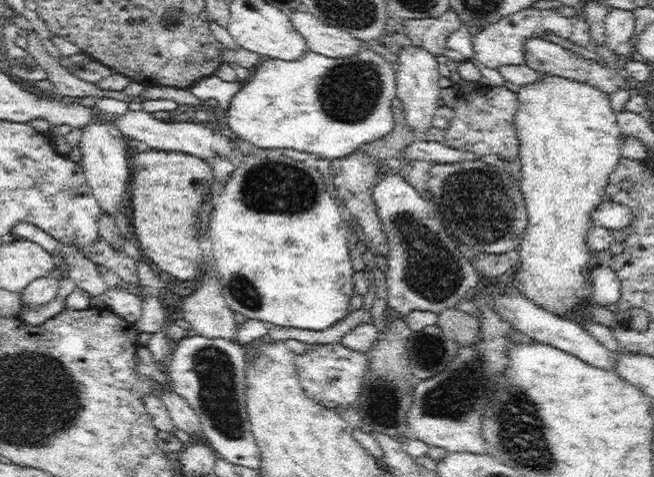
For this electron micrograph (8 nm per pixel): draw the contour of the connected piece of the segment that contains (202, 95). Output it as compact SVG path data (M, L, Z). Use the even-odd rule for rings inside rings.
M212 74L206 78L200 78L196 84L192 84L189 90L200 100L207 101L214 98L218 103L217 114L220 121L225 121L226 113L230 107L230 101L234 95L246 84L246 80L226 82L219 76Z

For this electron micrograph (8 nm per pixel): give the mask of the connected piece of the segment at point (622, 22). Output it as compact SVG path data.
M611 8L604 18L604 28L607 47L618 56L631 57L636 51L630 45L630 38L634 34L634 14Z

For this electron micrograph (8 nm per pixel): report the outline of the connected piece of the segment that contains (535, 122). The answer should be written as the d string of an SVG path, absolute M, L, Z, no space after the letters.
M541 74L540 80L534 84L526 84L519 88L518 93L518 110L515 112L515 127L519 140L519 162L521 163L521 173L519 178L519 188L525 200L527 209L528 223L525 228L525 234L520 245L517 247L519 261L521 262L516 276L512 282L505 284L507 290L517 290L523 294L528 300L531 300L536 306L568 320L579 322L583 317L590 317L584 313L586 308L593 304L592 300L592 282L591 270L597 264L596 254L588 245L588 232L593 226L593 213L598 206L601 206L606 197L606 184L610 178L610 174L614 172L614 168L620 162L621 158L621 142L620 129L617 125L616 113L610 107L609 95L600 92L597 88L586 84L585 82L576 82L569 78L561 76L550 76L549 74Z

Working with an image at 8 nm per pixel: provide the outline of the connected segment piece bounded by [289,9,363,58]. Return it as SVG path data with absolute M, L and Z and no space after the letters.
M305 9L289 13L290 21L306 39L308 50L328 58L350 58L362 50L362 41L348 31L328 26Z

